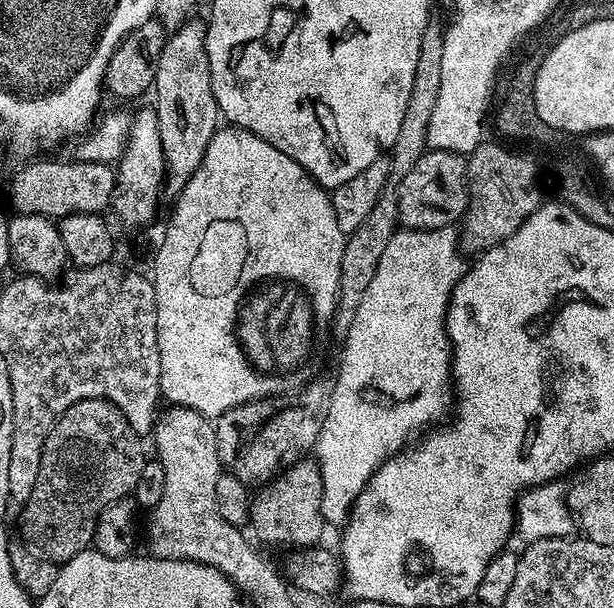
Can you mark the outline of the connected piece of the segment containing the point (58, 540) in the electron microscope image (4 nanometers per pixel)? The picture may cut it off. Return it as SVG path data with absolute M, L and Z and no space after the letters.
M104 398L78 400L66 412L58 416L46 444L42 444L42 468L38 468L38 480L34 480L34 492L30 500L22 503L20 530L23 541L27 542L37 554L43 554L51 562L63 564L78 556L93 545L95 528L103 510L115 502L121 502L131 495L134 484L146 461L141 435L130 428L121 410Z

